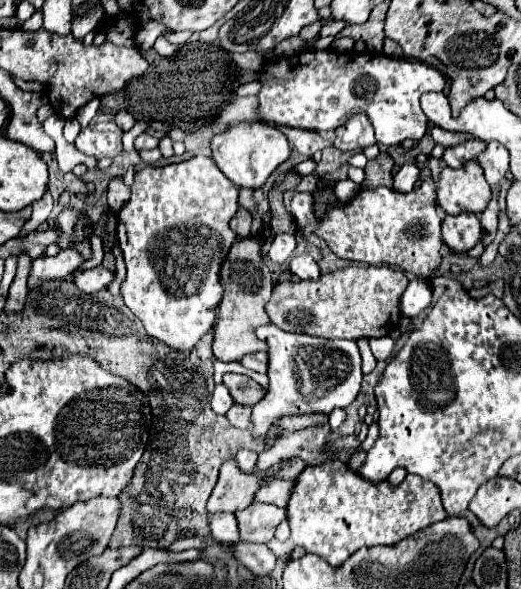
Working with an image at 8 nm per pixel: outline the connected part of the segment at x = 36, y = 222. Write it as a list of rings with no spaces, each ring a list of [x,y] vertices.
[[[47,192],[41,200],[33,202],[31,206],[33,206],[33,214],[31,214],[31,218],[23,224],[23,230],[21,230],[19,238],[25,238],[27,232],[37,230],[37,228],[39,228],[39,226],[49,218],[49,214],[51,214],[51,210],[53,210],[53,198],[51,198],[51,194]]]

